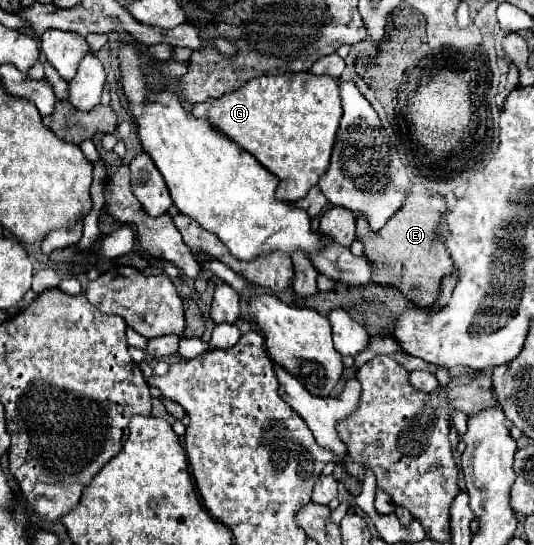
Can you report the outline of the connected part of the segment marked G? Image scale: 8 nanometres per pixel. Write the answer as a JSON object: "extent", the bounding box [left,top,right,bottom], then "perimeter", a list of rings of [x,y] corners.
{"extent":[192,73,342,203],"perimeter":[[[290,73],[278,77],[258,77],[254,81],[248,81],[242,89],[228,93],[226,97],[218,97],[202,105],[194,105],[192,113],[196,117],[210,119],[214,127],[222,129],[234,143],[238,143],[242,149],[252,153],[264,169],[268,169],[272,175],[280,179],[276,197],[280,201],[292,203],[306,197],[310,187],[318,185],[320,175],[326,173],[334,137],[342,117],[342,103],[340,103],[338,81],[334,77],[330,75],[318,77],[312,73]]]}

